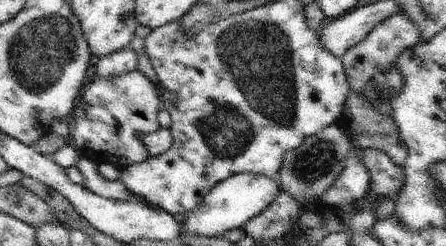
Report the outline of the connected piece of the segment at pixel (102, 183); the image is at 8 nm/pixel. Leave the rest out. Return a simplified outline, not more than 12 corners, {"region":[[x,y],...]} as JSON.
{"region":[[80,157],[78,169],[84,186],[94,194],[122,202],[138,200],[154,210],[161,206],[134,196],[121,180],[100,176],[98,166]]}

